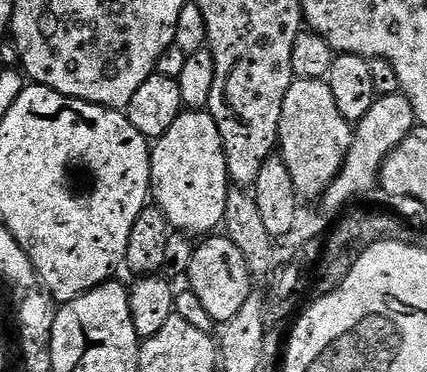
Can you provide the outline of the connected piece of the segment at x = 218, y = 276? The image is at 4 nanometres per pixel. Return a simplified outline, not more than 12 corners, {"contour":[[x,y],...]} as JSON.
{"contour":[[227,236],[192,251],[186,286],[227,324],[254,275]]}

